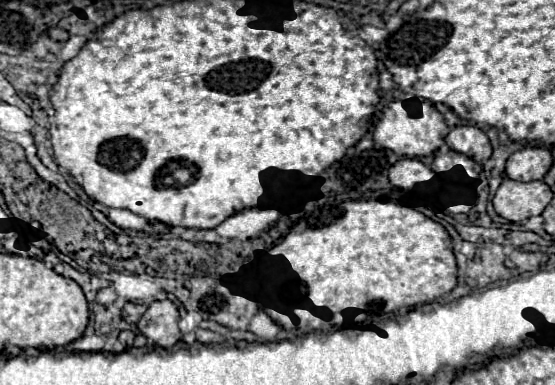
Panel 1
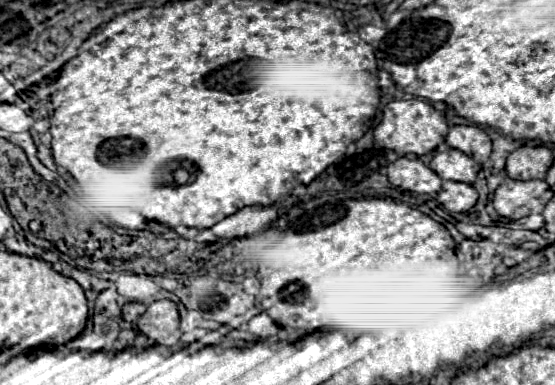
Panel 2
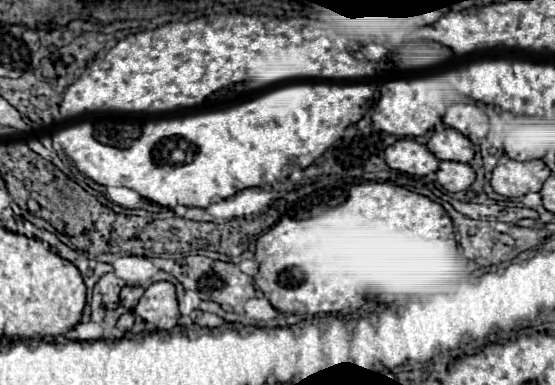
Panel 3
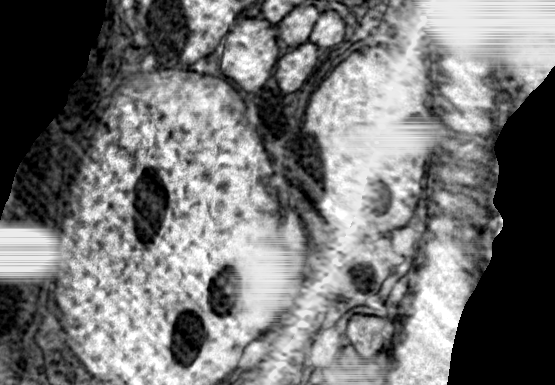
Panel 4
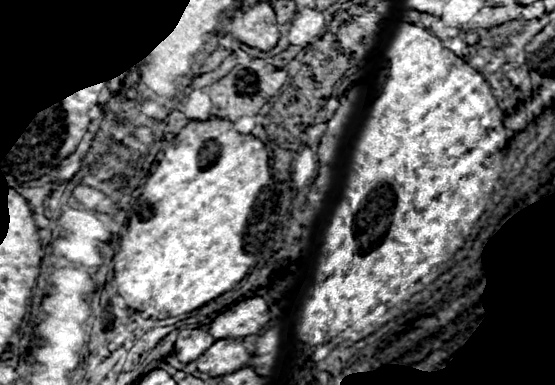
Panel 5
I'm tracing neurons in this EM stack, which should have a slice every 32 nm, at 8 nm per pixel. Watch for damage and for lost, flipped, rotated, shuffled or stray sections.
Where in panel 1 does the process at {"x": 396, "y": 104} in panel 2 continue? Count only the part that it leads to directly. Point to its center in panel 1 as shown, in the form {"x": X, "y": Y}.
{"x": 412, "y": 128}

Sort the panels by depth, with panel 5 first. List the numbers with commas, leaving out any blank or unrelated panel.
5, 4, 3, 2, 1

